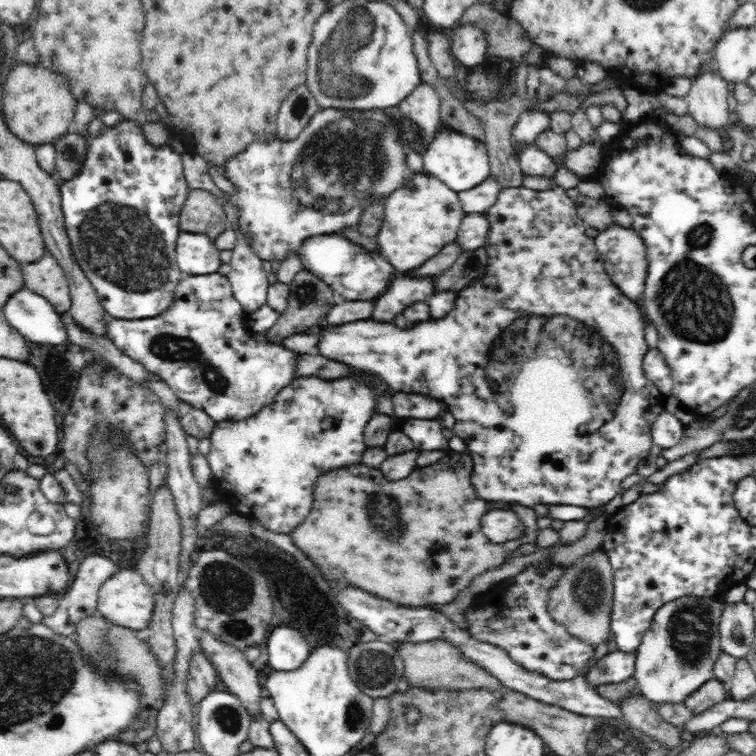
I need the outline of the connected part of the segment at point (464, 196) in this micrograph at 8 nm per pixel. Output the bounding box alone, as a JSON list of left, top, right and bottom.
[458,175,504,213]

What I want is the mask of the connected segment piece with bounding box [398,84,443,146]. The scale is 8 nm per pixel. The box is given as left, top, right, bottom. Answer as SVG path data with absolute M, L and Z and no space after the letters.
M430 84L418 85L398 108L406 119L414 122L422 142L428 146L443 125L443 122L440 124L439 98L433 87Z

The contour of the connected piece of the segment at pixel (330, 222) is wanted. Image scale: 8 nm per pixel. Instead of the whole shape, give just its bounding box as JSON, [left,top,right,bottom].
[224,108,411,261]

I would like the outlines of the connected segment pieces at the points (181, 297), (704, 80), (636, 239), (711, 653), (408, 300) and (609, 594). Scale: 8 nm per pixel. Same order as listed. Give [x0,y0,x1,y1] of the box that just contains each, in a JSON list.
[[107,273,307,422],[685,72,735,129],[594,224,648,300],[636,596,724,703],[371,273,435,322],[547,548,614,650]]

